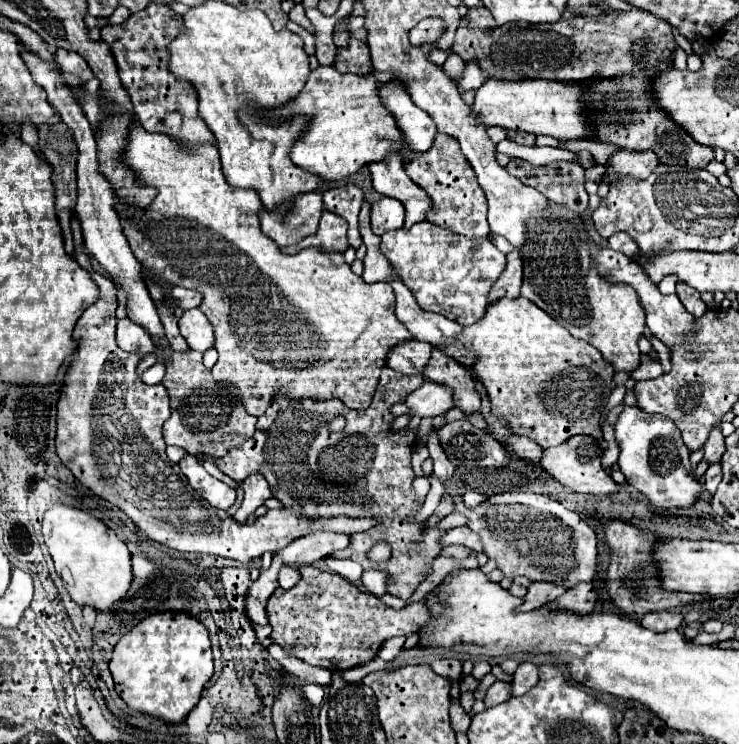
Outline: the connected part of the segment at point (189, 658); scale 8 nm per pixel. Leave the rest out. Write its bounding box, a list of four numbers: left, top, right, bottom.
[110,613,214,723]

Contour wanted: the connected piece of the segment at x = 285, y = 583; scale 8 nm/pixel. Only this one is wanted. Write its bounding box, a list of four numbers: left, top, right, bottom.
[278,567,300,589]

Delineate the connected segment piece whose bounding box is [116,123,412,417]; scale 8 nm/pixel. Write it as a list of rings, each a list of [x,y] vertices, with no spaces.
[[[134,123],[124,163],[136,171],[138,183],[156,187],[158,195],[146,211],[126,209],[118,201],[116,211],[122,231],[134,257],[148,273],[170,285],[196,289],[204,295],[200,311],[214,327],[214,347],[220,355],[212,367],[216,381],[230,381],[242,393],[242,403],[254,417],[266,411],[278,389],[290,399],[338,397],[350,409],[368,409],[388,351],[396,343],[412,339],[410,331],[394,315],[396,299],[392,287],[388,283],[368,285],[352,273],[344,255],[338,251],[326,253],[310,247],[296,255],[284,255],[276,243],[260,231],[256,213],[262,203],[256,191],[236,189],[226,183],[216,145],[206,143],[194,153],[188,153],[172,137],[148,133],[140,123]]]

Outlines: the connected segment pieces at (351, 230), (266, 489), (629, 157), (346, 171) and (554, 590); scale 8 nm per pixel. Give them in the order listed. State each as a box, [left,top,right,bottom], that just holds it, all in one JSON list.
[[324,185,364,249],[234,473,272,523],[606,149,658,179],[270,65,406,181],[518,583,568,611]]

